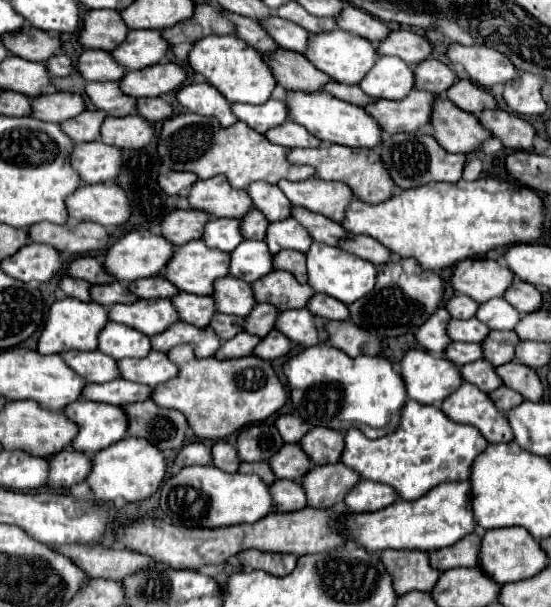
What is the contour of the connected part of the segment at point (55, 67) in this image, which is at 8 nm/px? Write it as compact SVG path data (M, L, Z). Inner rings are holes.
M55 54L55 56L47 62L47 66L49 66L49 72L51 72L53 76L71 76L71 74L75 72L71 58L65 56L65 54Z

